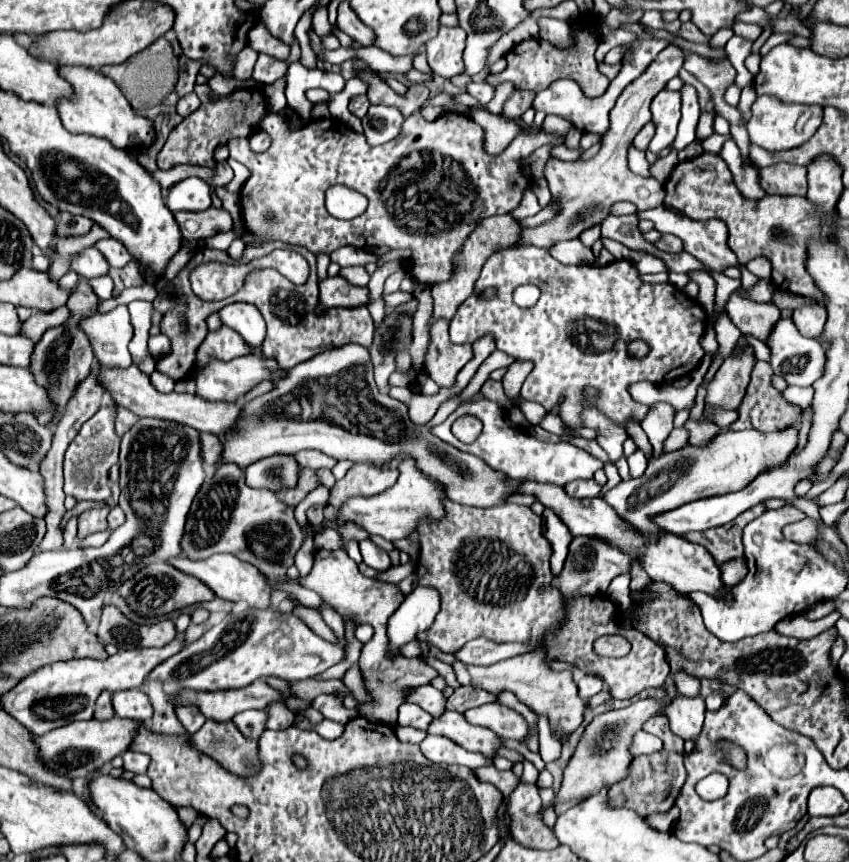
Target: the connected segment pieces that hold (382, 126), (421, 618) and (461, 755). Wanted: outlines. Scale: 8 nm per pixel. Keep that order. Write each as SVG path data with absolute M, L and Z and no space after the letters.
M369 106L367 114L363 116L363 130L369 144L377 146L383 142L393 140L401 132L403 114L395 106Z
M417 586L403 604L389 618L387 636L391 642L393 654L399 654L399 648L411 642L419 630L425 630L433 624L439 612L439 592L433 586Z
M427 736L421 742L421 752L431 760L431 762L449 762L449 764L463 764L467 768L479 768L479 766L491 766L493 760L479 756L477 752L467 752L459 744L451 742L449 738L441 736Z

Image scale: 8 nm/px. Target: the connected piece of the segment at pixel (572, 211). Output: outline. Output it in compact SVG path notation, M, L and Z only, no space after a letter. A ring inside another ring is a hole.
M667 46L657 56L657 60L653 60L649 64L649 68L637 80L633 80L631 84L625 86L625 90L621 92L621 96L617 98L617 102L609 114L609 128L601 140L599 154L587 162L573 164L573 172L585 180L571 180L571 162L549 158L549 162L545 166L545 178L549 182L549 190L551 190L553 198L559 198L561 208L559 208L559 214L551 222L545 222L537 228L525 228L521 234L521 242L533 244L539 248L549 248L557 240L577 238L585 228L589 228L593 224L601 224L601 220L609 214L611 204L615 204L619 200L629 200L639 210L663 206L665 188L659 188L659 182L655 178L645 180L643 176L633 174L629 170L627 152L629 152L629 146L631 146L633 138L637 136L637 132L651 120L649 100L653 100L653 96L665 86L667 80L677 76L681 66L683 66L681 48Z

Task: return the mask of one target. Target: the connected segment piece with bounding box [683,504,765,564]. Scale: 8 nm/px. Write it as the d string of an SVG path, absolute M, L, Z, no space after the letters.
M757 504L745 512L741 512L735 520L731 520L729 524L717 526L717 528L709 528L709 530L701 530L701 532L687 532L683 538L697 542L701 546L705 546L717 564L743 556L743 542L741 542L741 532L747 526L747 522L751 522L753 518L757 518L761 512L765 510L763 504Z

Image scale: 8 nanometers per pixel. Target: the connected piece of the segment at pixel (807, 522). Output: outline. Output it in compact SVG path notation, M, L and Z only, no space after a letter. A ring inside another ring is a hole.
M803 518L799 522L793 522L793 524L787 524L783 528L783 536L791 542L797 542L797 544L807 544L811 540L817 538L817 522L811 520L811 518Z

